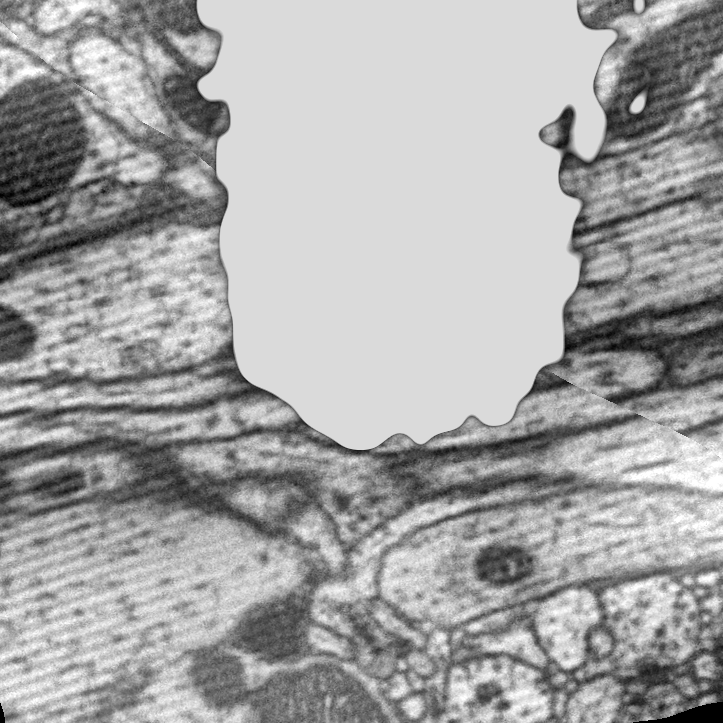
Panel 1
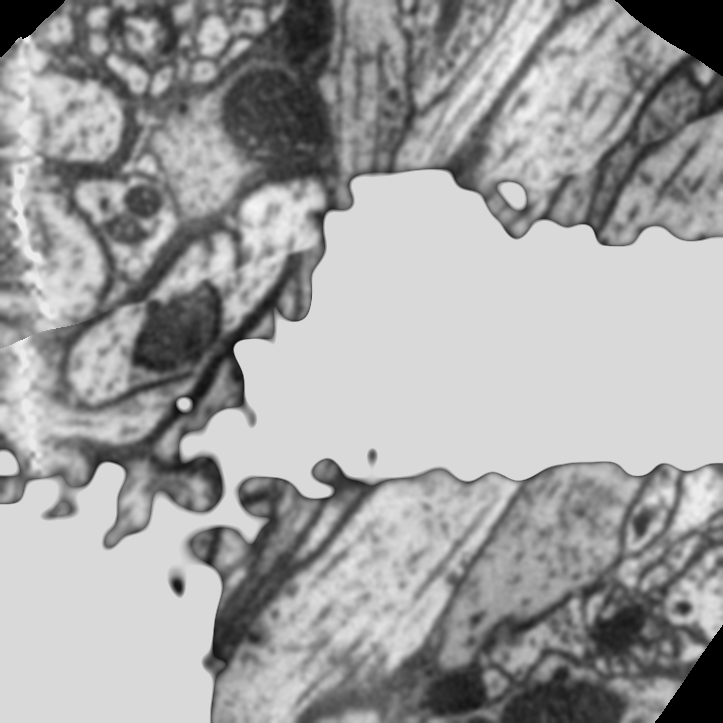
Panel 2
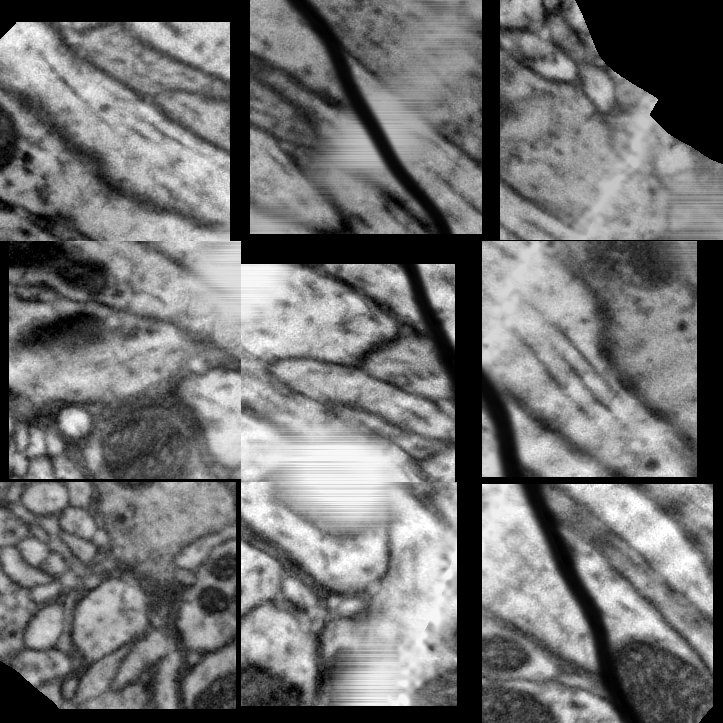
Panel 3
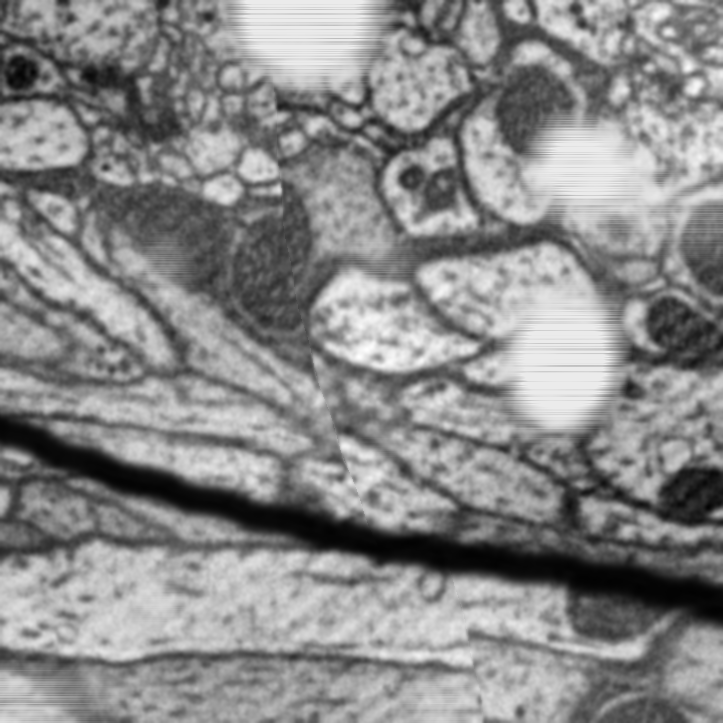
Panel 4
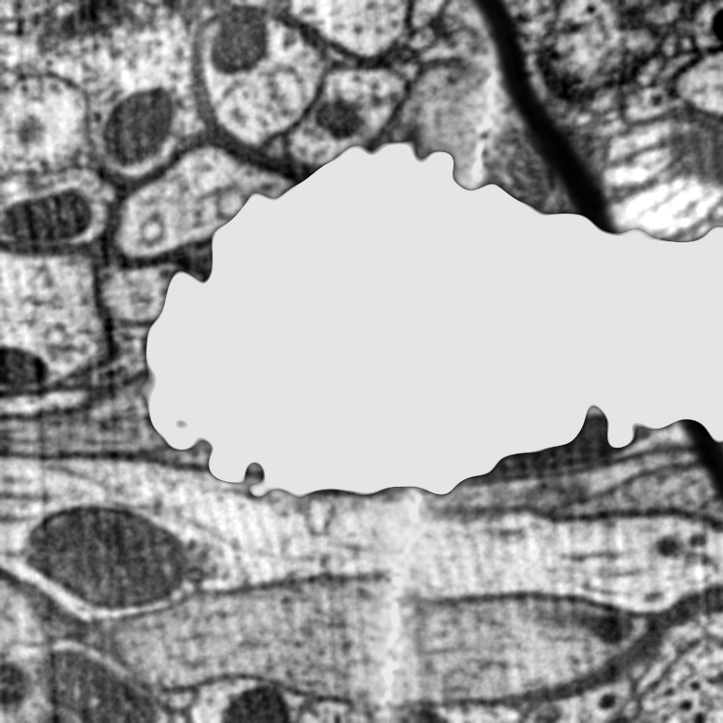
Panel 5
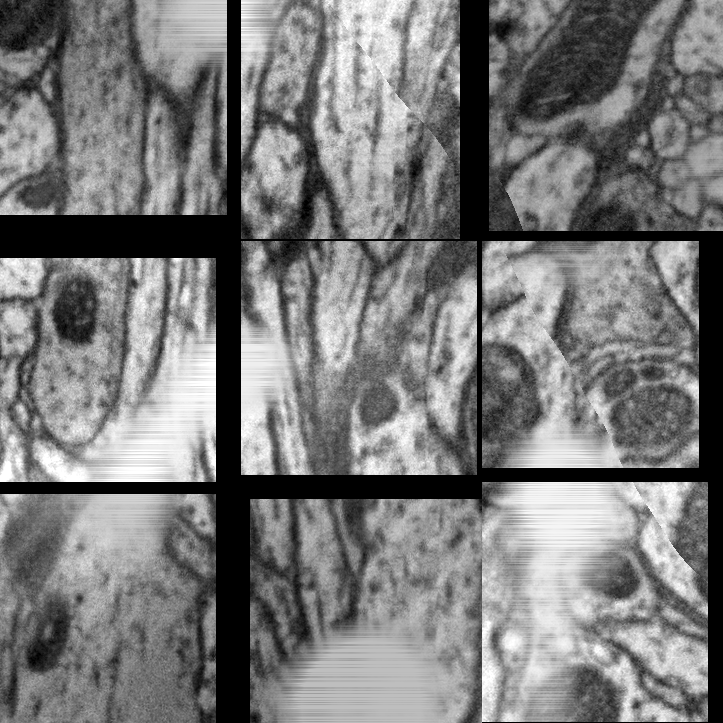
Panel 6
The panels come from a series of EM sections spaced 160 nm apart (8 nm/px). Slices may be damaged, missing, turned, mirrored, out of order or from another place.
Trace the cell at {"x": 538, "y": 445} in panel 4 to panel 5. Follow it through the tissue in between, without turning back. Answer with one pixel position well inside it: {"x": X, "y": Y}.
{"x": 139, "y": 348}

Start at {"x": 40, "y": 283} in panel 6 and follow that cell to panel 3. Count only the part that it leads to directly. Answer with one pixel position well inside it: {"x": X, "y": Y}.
{"x": 520, "y": 4}

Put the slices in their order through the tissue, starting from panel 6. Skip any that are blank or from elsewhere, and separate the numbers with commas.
6, 1, 3, 2, 4, 5

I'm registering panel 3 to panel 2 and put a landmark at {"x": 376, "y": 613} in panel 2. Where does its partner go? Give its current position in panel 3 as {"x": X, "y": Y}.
{"x": 576, "y": 337}

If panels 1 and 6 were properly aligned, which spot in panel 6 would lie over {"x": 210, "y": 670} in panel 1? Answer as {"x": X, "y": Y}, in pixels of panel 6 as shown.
{"x": 10, "y": 629}

